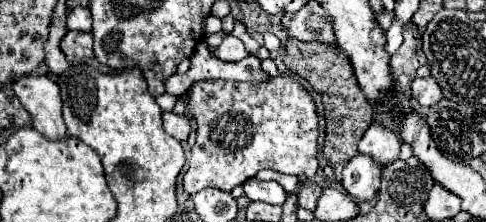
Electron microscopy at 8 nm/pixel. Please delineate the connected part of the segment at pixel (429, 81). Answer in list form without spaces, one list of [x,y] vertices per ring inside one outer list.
[[[416,77],[410,87],[412,87],[412,97],[422,107],[432,107],[434,103],[438,103],[442,99],[442,91],[440,91],[438,83],[432,77],[426,77],[426,79]]]

